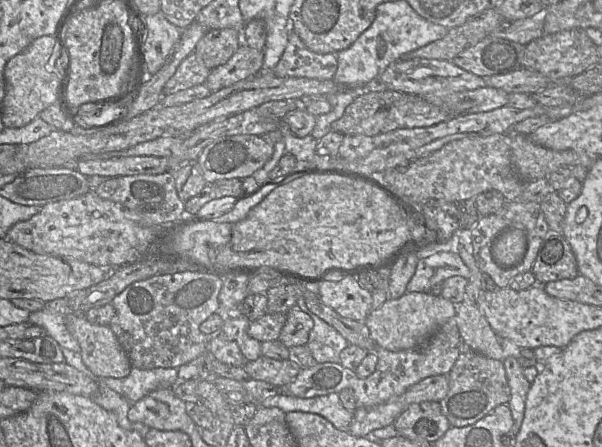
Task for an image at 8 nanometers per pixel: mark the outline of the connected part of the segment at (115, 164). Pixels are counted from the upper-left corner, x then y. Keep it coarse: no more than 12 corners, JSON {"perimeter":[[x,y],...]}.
{"perimeter":[[130,156],[79,160],[85,176],[156,175],[168,158]]}

